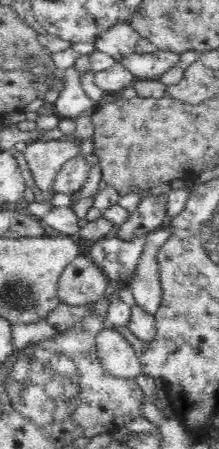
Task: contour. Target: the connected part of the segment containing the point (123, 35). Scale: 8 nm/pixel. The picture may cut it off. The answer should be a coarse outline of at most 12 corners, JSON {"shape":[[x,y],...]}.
{"shape":[[130,22],[98,35],[95,50],[120,58],[135,52],[140,38]]}

